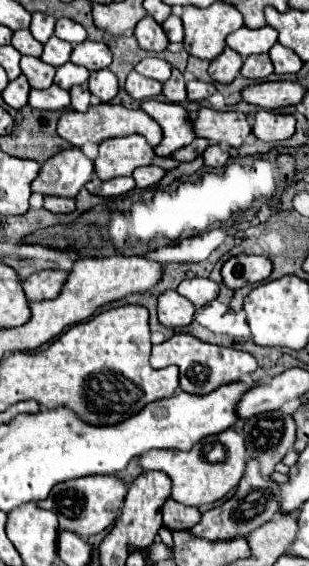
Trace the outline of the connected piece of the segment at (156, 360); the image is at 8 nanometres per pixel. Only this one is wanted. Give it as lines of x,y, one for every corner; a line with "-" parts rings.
174,334
170,340
152,346
150,364
154,368
166,368
168,364
176,364
180,368
180,390
190,394
208,394
222,384
230,384
234,380
240,380
244,374
252,374
258,366
256,358
244,350
208,344
192,334

